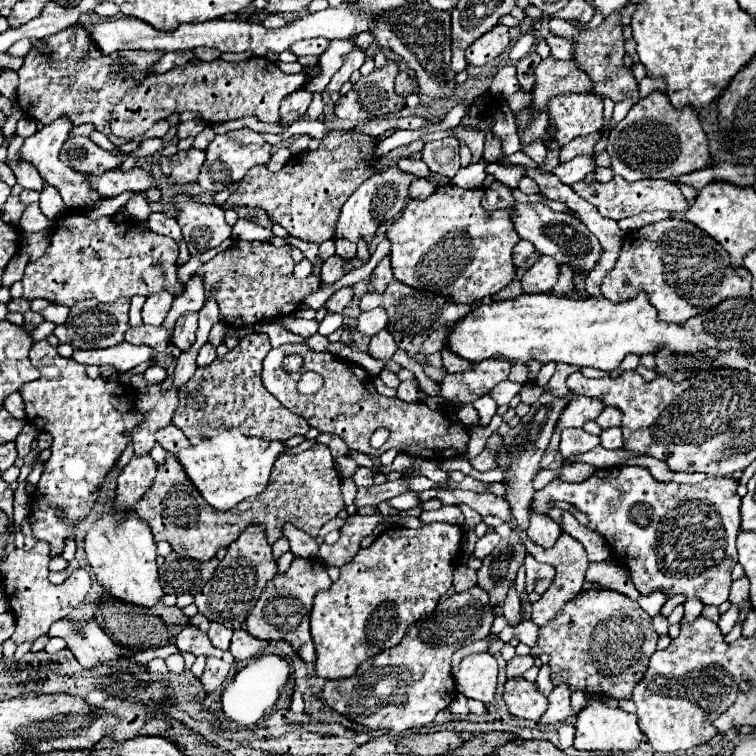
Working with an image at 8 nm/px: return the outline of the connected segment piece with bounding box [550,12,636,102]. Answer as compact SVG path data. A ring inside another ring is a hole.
M616 12L616 16L608 16L608 20L604 20L598 28L594 30L584 30L584 32L576 32L574 26L570 26L566 20L558 18L558 16L550 16L550 30L556 36L562 38L572 38L576 42L576 52L574 58L576 62L592 76L596 88L594 94L602 96L602 98L612 98L614 102L624 100L632 94L632 90L636 88L636 80L632 70L624 68L624 38L622 38L622 24L620 24L620 14Z

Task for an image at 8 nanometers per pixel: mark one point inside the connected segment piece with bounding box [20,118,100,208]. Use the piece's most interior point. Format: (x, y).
(41, 149)

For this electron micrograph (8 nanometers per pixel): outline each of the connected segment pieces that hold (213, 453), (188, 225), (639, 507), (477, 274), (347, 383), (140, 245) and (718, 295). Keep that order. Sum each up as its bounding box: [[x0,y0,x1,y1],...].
[[176,430,286,510],[172,194,232,254],[534,466,740,606],[386,184,520,304],[262,344,470,460],[22,210,184,306],[600,218,752,324]]

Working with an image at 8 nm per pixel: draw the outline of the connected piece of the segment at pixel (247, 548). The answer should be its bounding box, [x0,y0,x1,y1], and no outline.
[194,524,276,626]

